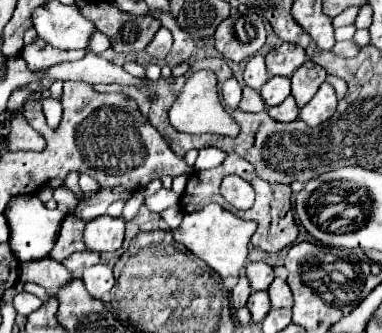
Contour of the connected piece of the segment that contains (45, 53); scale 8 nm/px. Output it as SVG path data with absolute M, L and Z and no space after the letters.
M37 39L35 43L25 45L19 55L27 61L29 69L43 69L43 67L51 67L61 61L81 59L85 55L85 51L61 51L61 49L49 47L49 43L45 43L45 41Z

